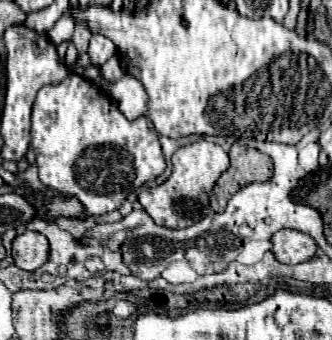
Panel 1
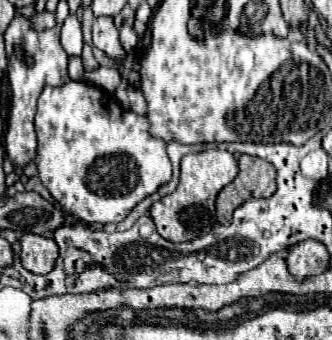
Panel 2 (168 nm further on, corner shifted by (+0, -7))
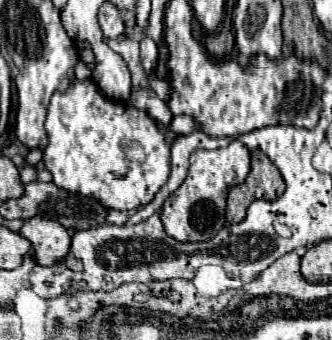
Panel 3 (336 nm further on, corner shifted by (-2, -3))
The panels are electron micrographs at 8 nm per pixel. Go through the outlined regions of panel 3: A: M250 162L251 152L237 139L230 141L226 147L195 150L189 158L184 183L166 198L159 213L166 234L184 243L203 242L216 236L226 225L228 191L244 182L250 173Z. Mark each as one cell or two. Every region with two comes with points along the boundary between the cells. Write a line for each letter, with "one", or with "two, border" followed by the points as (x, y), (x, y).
A: one

